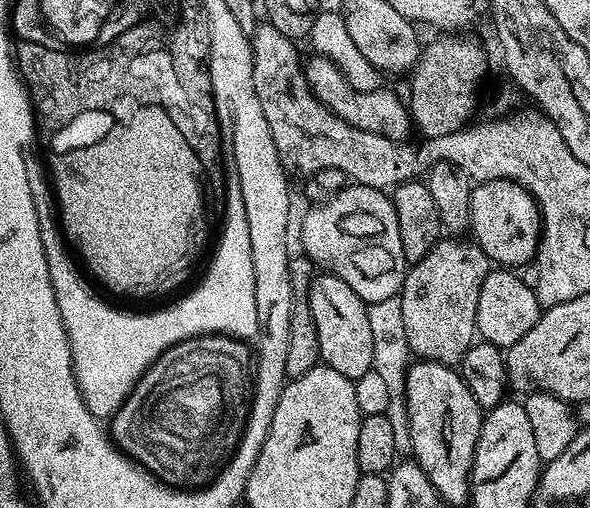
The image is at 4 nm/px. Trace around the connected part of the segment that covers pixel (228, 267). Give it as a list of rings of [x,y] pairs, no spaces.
[[[36,164],[28,165],[28,184],[31,185],[37,218],[40,220],[40,236],[48,259],[52,288],[56,292],[56,304],[60,308],[60,316],[64,320],[70,351],[74,357],[74,375],[82,399],[85,400],[94,418],[99,420],[113,418],[132,392],[132,388],[142,379],[142,373],[167,348],[177,342],[183,342],[185,338],[196,338],[200,334],[224,334],[239,340],[250,340],[257,335],[258,317],[256,316],[256,280],[252,272],[252,240],[249,239],[248,216],[244,207],[243,193],[240,192],[239,174],[233,168],[227,169],[224,174],[223,221],[219,239],[212,252],[218,258],[218,262],[214,262],[214,270],[210,270],[210,278],[206,278],[206,286],[202,286],[202,290],[198,290],[194,298],[186,298],[182,306],[174,306],[174,310],[166,310],[166,314],[156,314],[152,319],[126,318],[125,315],[114,314],[113,311],[106,310],[105,306],[91,300],[85,287],[78,282],[78,278],[74,278],[74,270],[70,270],[70,262],[66,262],[66,254],[62,254],[62,244],[65,239],[56,219],[52,190],[43,169],[41,172]]]

